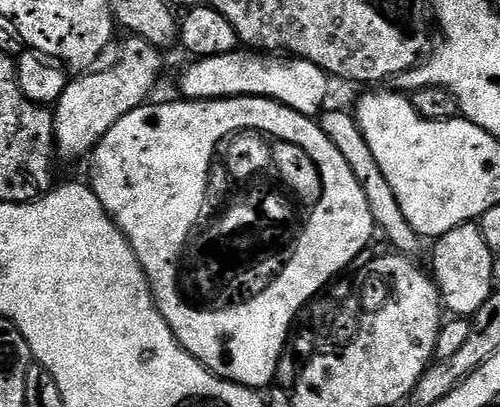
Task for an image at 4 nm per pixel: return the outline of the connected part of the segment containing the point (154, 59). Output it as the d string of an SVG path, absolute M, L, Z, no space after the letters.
M130 36L127 39L127 42L119 41L105 55L104 62L110 66L103 70L91 69L75 77L78 78L75 82L74 79L67 81L64 92L53 107L54 140L59 155L67 154L70 158L77 154L89 155L112 128L112 124L116 124L116 120L149 99L146 97L153 92L158 73L162 70L163 51L143 38Z

